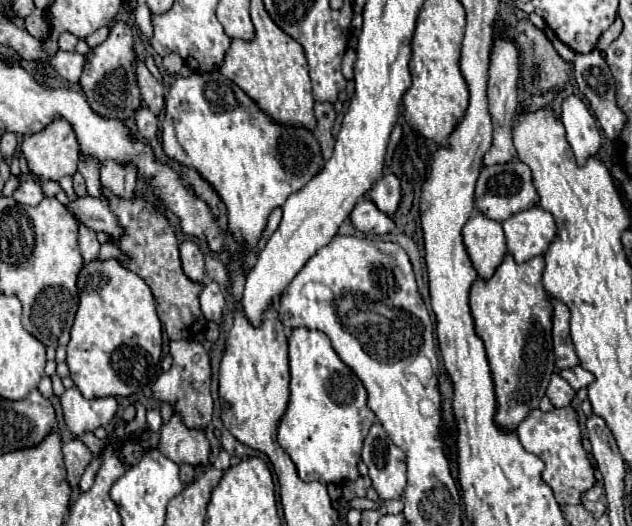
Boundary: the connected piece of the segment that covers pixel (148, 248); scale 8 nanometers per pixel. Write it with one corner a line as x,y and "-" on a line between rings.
103,188
103,198
107,200
109,208
117,216
119,226
125,230
125,234
119,240
111,238
111,242
115,242
123,250
123,254
131,256
131,260
121,260
121,264
133,270
151,288
155,304
157,304
159,320
163,322
169,338
171,340
191,338
191,340
203,342
205,330
207,330
207,320
199,308
199,294
203,284
197,284
185,278
181,270
181,260
179,260
179,242
175,238
175,232
171,230
169,220
161,212
157,212
155,204
147,200
147,196
133,198
133,200
109,198
109,194
105,194
105,188

